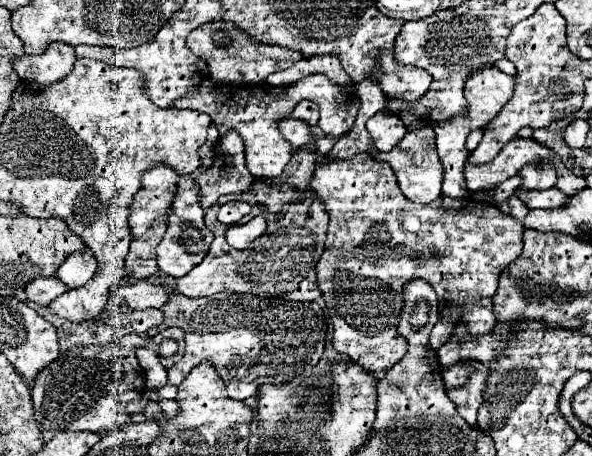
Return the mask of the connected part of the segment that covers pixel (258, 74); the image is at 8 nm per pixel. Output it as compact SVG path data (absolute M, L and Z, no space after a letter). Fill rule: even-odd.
M222 23L202 25L202 27L194 29L188 35L186 43L192 49L192 53L196 53L204 61L208 61L210 77L216 83L264 83L270 73L280 71L280 69L288 69L288 67L292 67L292 63L302 59L300 53L292 51L292 49L284 49L284 47L278 47L278 45L252 43L252 39L246 33L242 33L238 27L222 27ZM216 31L224 31L224 33L230 35L230 55L232 57L228 57L228 45L220 47L220 45L214 43L212 35Z

